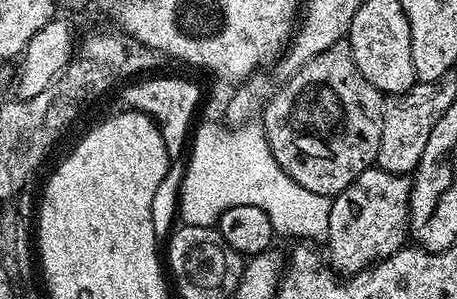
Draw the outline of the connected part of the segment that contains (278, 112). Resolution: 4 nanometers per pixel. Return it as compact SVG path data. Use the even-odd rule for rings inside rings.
M340 40L334 43L328 50L322 51L321 54L314 55L309 62L301 67L296 74L279 86L276 92L262 110L262 120L266 128L268 128L266 138L269 139L268 146L272 148L277 163L284 171L302 187L306 187L308 191L314 191L320 195L326 195L333 198L337 193L341 193L346 187L350 187L350 183L354 183L354 179L358 179L358 175L362 175L367 169L373 168L376 156L378 155L378 143L382 139L382 115L384 114L385 94L381 93L378 87L374 87L373 83L367 81L366 76L362 75L362 71L358 69L354 55L351 53L351 47L347 40Z

